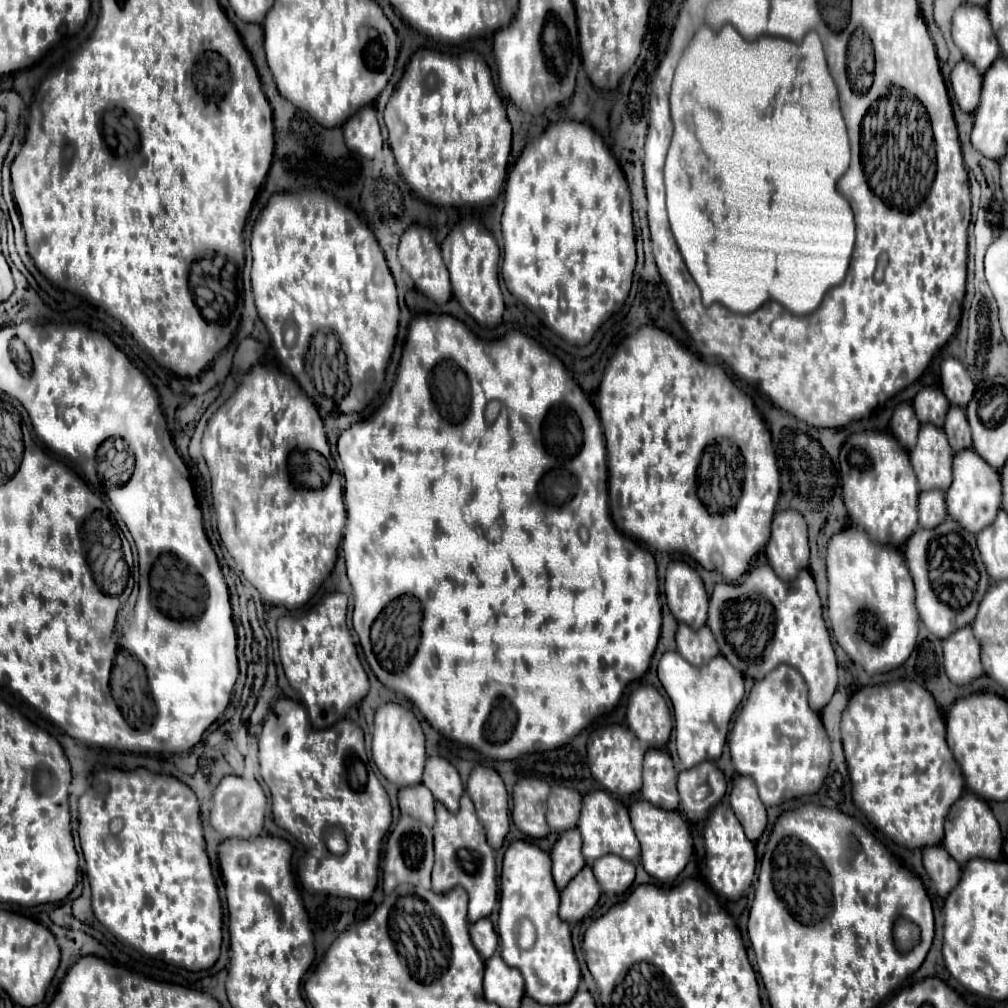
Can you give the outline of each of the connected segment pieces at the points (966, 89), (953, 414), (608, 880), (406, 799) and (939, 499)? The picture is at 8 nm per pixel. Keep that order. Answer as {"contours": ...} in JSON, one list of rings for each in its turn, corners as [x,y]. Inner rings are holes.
{"contours":[[[[959,61],[953,67],[948,80],[953,87],[953,93],[955,93],[955,99],[957,99],[957,105],[961,107],[961,111],[973,113],[979,105],[979,95],[981,95],[983,77],[979,75],[979,71],[975,71],[975,67],[971,67],[971,63]]],[[[951,407],[951,411],[947,413],[947,423],[945,423],[943,429],[945,429],[947,439],[949,439],[949,445],[953,447],[955,453],[971,447],[969,423],[967,423],[965,411],[961,407]]],[[[605,855],[593,863],[593,873],[603,893],[623,895],[635,879],[635,865],[619,855]]],[[[419,783],[415,787],[399,789],[399,809],[401,809],[401,813],[423,821],[427,827],[435,825],[433,805],[435,805],[435,799],[433,799],[431,791],[427,791],[427,787],[423,787],[423,783]]],[[[925,491],[919,495],[919,527],[931,529],[947,519],[947,505],[943,491]]]]}

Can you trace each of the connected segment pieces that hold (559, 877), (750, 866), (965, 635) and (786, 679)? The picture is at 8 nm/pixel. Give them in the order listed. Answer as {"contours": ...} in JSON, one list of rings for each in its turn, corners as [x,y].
{"contours":[[[[565,831],[551,849],[553,861],[553,879],[561,891],[583,867],[585,859],[581,855],[581,835],[579,831]]],[[[721,801],[719,807],[715,807],[709,813],[703,837],[707,847],[707,867],[709,867],[711,889],[715,893],[725,895],[731,901],[739,899],[751,887],[756,877],[757,858],[755,845],[745,837],[743,827],[735,819],[735,813],[731,811],[731,805],[727,801]]],[[[963,627],[963,631],[955,631],[951,639],[943,641],[943,655],[945,673],[951,683],[963,687],[983,675],[979,643],[969,627]]],[[[783,665],[753,685],[729,733],[729,753],[735,771],[755,781],[765,807],[819,791],[829,771],[831,743],[821,717],[807,705],[807,685],[799,671]]]]}

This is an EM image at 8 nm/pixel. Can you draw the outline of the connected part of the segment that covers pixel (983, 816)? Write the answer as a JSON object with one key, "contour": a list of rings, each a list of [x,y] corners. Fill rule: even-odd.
{"contour":[[[963,795],[949,811],[947,821],[945,821],[945,839],[943,839],[943,847],[947,849],[947,853],[961,865],[965,865],[967,861],[981,857],[981,859],[991,859],[997,861],[1001,859],[1003,853],[1003,837],[1001,837],[1001,829],[997,819],[993,817],[989,805],[979,799],[977,795]]]}

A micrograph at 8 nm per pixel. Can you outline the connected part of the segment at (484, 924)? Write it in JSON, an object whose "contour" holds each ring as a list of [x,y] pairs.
{"contour":[[[481,919],[481,921],[473,923],[469,927],[469,935],[471,935],[471,941],[473,941],[475,949],[481,953],[481,957],[485,961],[489,961],[493,955],[497,955],[499,937],[497,937],[489,919]]]}

